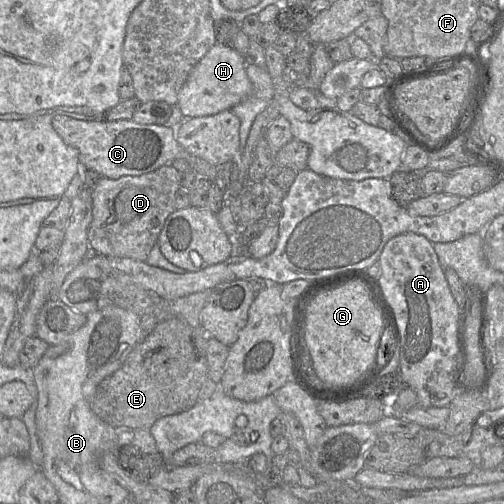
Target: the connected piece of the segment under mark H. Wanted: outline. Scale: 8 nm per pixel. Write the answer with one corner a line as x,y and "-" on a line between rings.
215,43
193,67
178,93
177,106
184,117
199,117
230,110
252,92
244,56
234,48

